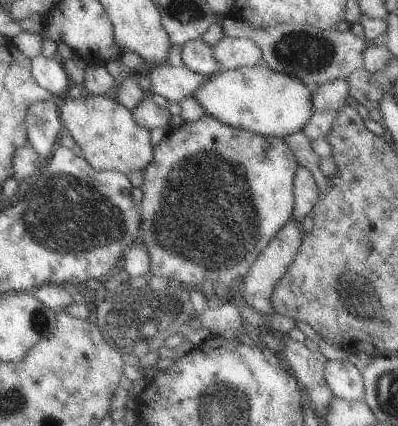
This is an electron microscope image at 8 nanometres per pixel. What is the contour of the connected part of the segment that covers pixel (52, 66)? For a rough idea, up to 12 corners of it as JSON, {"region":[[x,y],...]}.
{"region":[[58,58],[32,60],[36,83],[66,97],[72,87]]}

